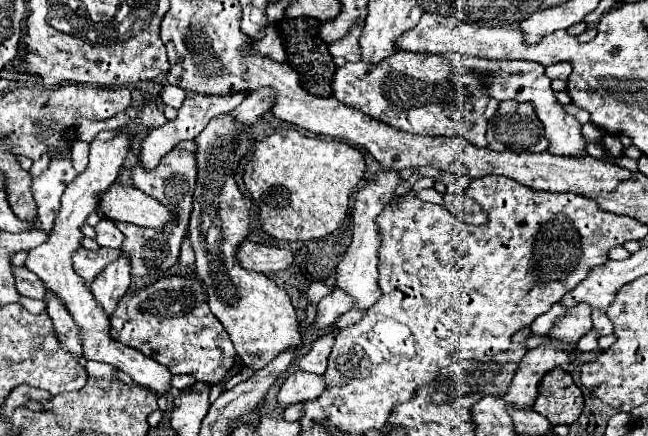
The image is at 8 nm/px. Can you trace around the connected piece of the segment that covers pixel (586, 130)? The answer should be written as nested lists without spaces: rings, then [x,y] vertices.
[[[587,123],[587,125],[583,125],[583,139],[587,141],[587,143],[595,143],[597,139],[601,139],[601,135],[603,135],[603,129],[599,129],[597,125],[593,125],[593,123]]]

